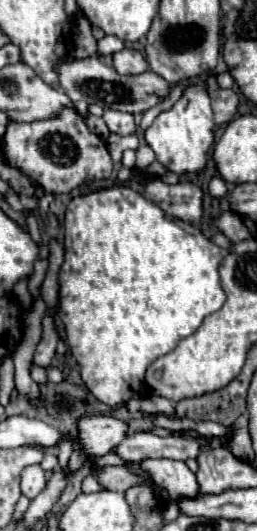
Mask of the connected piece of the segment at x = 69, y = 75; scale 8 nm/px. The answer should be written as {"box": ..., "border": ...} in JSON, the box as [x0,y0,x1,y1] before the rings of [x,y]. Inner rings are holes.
{"box":[56,55,170,113],"border":[[[98,55],[84,57],[84,59],[66,59],[60,57],[56,63],[56,73],[58,73],[58,83],[62,91],[72,99],[72,101],[86,101],[88,105],[96,103],[102,109],[116,109],[116,111],[128,111],[128,113],[144,113],[150,107],[158,103],[158,99],[166,97],[170,91],[170,85],[156,75],[154,71],[144,71],[140,75],[120,75],[116,73],[114,67],[104,65]]]}

